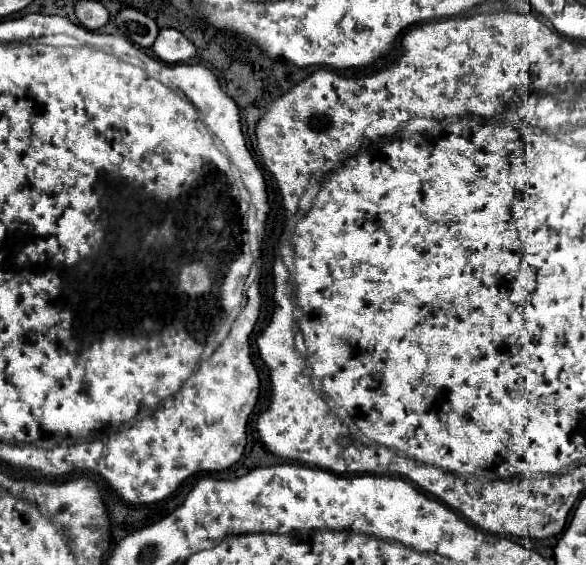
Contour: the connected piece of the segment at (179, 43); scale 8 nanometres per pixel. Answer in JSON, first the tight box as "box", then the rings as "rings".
{"box":[153,28,197,64],"rings":[[[163,28],[153,44],[153,52],[167,64],[187,62],[197,54],[197,48],[175,28]]]}

